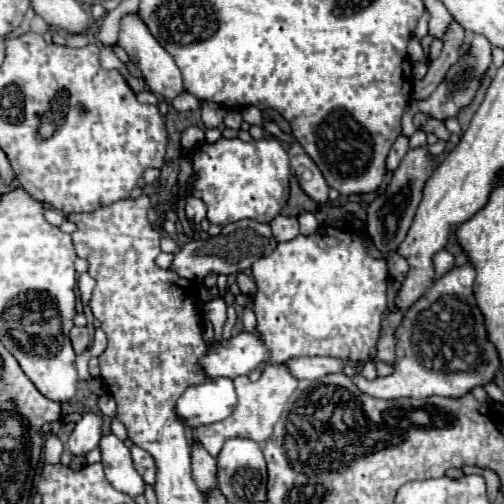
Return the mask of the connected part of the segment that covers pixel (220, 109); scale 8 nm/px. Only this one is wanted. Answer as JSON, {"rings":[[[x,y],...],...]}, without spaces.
{"rings":[[[202,102],[202,122],[206,128],[216,128],[226,116],[226,108],[216,102]]]}

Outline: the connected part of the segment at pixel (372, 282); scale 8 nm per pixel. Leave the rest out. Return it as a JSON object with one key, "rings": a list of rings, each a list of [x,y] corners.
{"rings":[[[352,220],[354,230],[344,232],[338,228],[320,228],[310,236],[296,236],[290,242],[282,242],[268,258],[260,258],[252,266],[252,276],[258,284],[258,294],[254,298],[254,314],[258,320],[258,332],[262,340],[250,332],[240,332],[230,340],[222,340],[220,346],[208,346],[206,354],[198,360],[198,366],[206,378],[232,378],[240,374],[250,374],[260,362],[284,364],[298,356],[332,356],[366,360],[370,350],[376,346],[380,336],[380,320],[386,312],[386,262],[374,260],[366,254],[364,240],[358,236],[362,228],[360,220]]]}

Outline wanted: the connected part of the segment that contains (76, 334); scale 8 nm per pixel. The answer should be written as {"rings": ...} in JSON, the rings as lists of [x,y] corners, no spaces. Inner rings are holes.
{"rings":[[[74,326],[72,332],[70,332],[70,340],[72,340],[72,346],[76,350],[76,354],[82,354],[88,344],[90,344],[90,334],[88,334],[88,328],[78,328]]]}

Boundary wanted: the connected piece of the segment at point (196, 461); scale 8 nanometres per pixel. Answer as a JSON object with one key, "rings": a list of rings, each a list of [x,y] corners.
{"rings":[[[192,442],[192,478],[202,492],[208,492],[216,486],[216,460],[200,442]]]}

